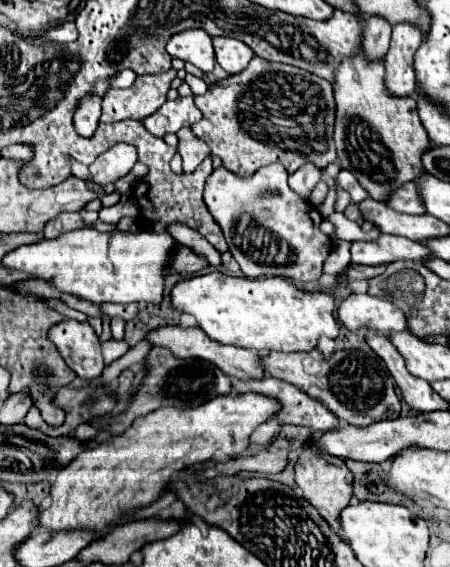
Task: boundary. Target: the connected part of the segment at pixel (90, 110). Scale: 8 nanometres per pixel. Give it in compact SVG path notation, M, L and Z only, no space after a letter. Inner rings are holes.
M97 95L85 97L75 111L75 131L81 137L91 137L99 125L99 115L101 115L101 99Z

